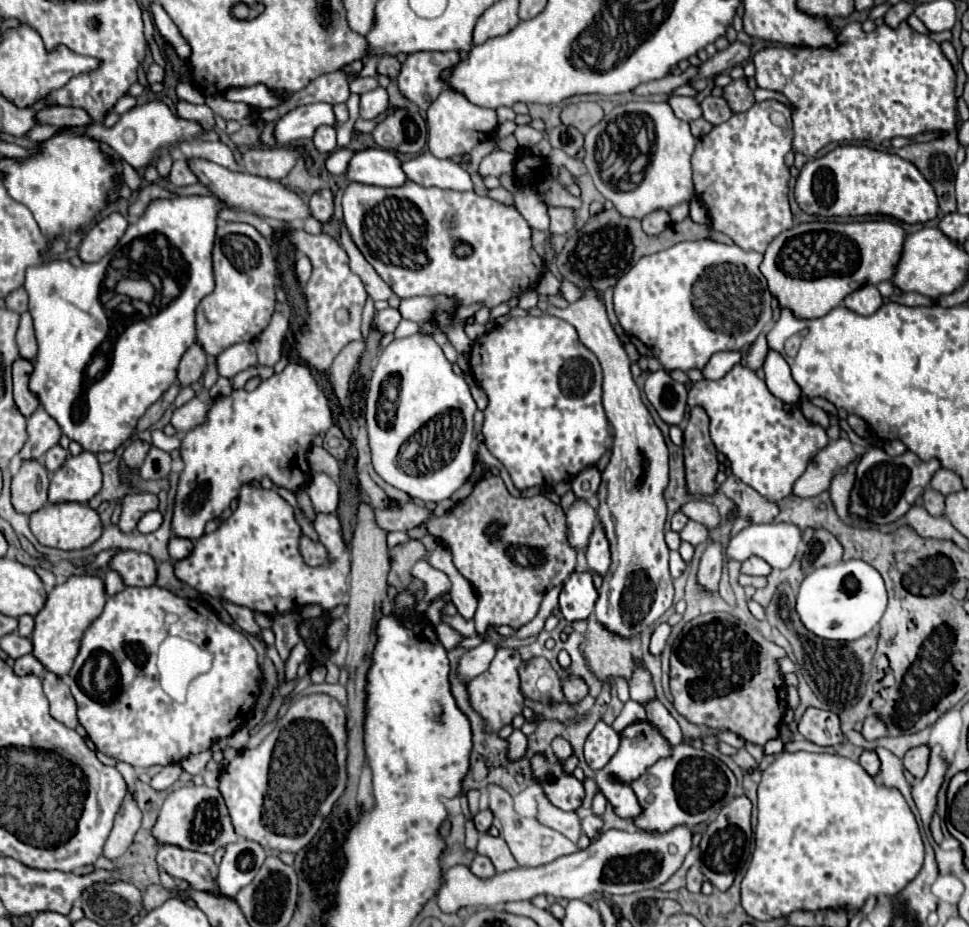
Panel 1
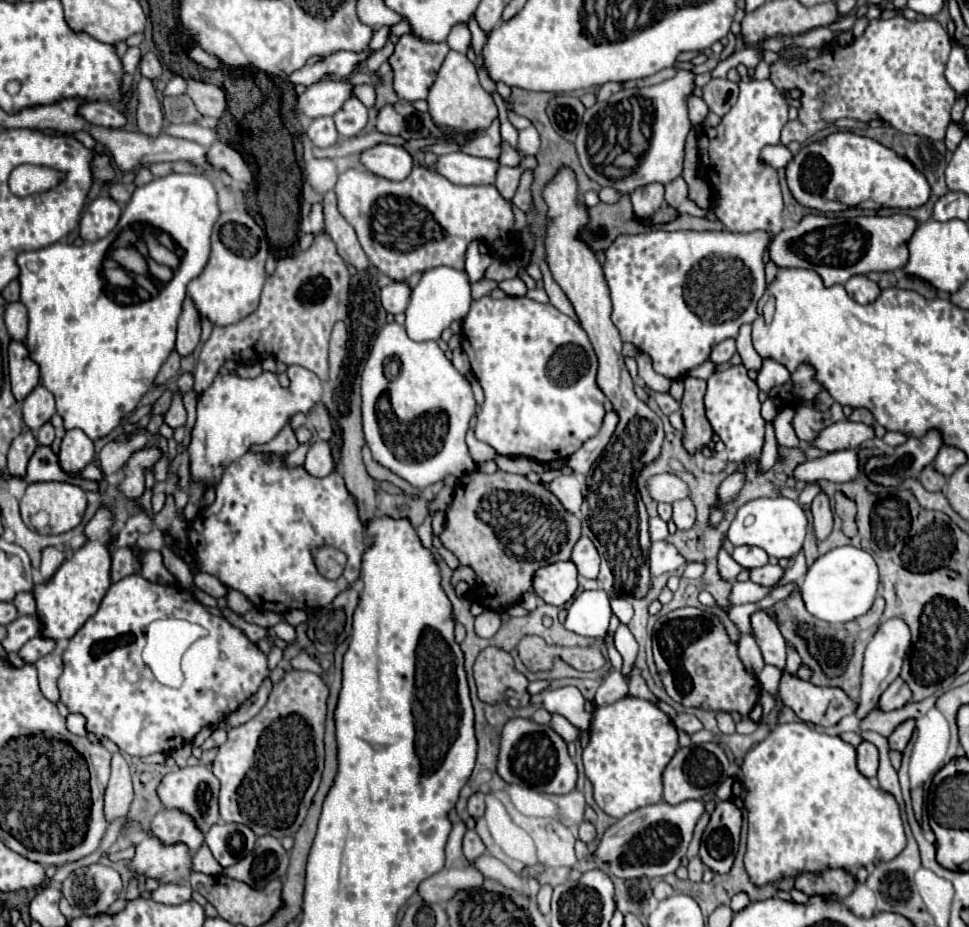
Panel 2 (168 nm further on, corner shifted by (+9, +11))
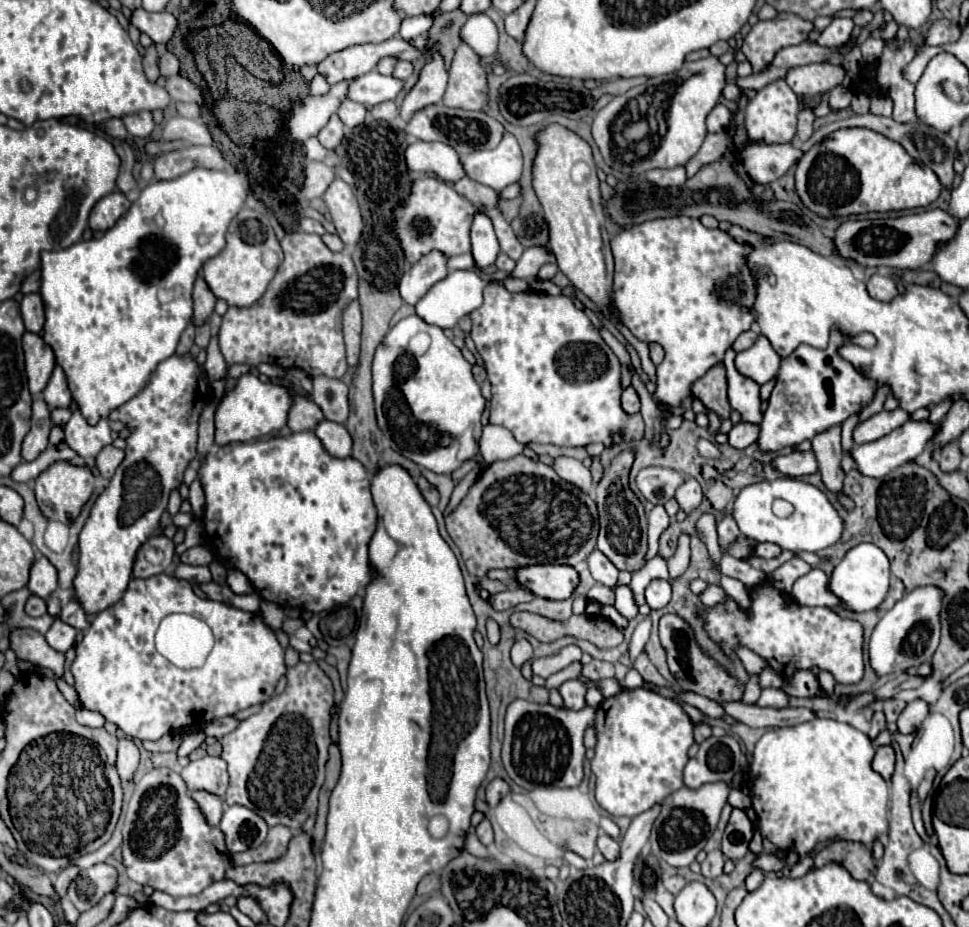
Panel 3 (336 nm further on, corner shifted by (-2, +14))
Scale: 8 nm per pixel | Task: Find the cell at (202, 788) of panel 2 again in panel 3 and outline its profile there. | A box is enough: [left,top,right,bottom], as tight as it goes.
[181,756,229,796]

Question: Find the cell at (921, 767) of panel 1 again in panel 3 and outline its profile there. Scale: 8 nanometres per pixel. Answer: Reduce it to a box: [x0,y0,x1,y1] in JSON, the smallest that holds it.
[897,698,929,734]

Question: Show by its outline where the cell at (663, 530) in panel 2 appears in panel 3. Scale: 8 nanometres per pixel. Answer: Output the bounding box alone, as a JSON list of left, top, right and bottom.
[645,504,669,561]

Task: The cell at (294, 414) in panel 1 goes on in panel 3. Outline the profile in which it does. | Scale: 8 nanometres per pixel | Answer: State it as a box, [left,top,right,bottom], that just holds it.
[215,374,291,446]

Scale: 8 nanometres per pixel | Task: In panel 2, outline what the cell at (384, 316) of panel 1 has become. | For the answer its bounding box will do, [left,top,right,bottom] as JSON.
[380,283,410,315]

